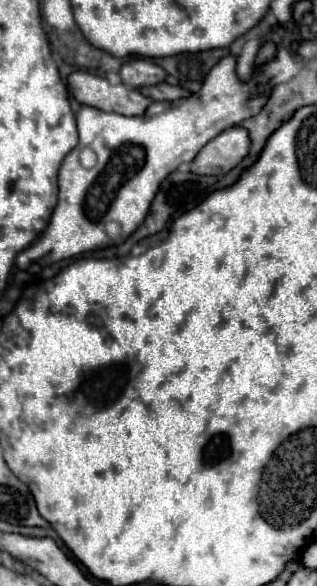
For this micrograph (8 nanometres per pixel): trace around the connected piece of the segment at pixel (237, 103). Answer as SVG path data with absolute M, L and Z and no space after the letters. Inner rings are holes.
M271 41L263 43L255 57L255 73L247 81L239 79L235 71L237 57L227 55L207 73L197 93L177 101L155 101L147 107L145 115L127 117L81 105L77 113L79 145L63 159L59 169L59 203L39 239L17 255L17 269L27 269L41 259L61 261L103 245L123 243L147 217L151 201L169 173L181 163L191 163L201 147L221 131L239 125L263 109L271 87L259 81L257 69L275 55L277 45ZM85 147L93 149L97 155L97 163L91 169L79 163L79 153ZM111 223L117 223L121 229L115 237L107 231Z

